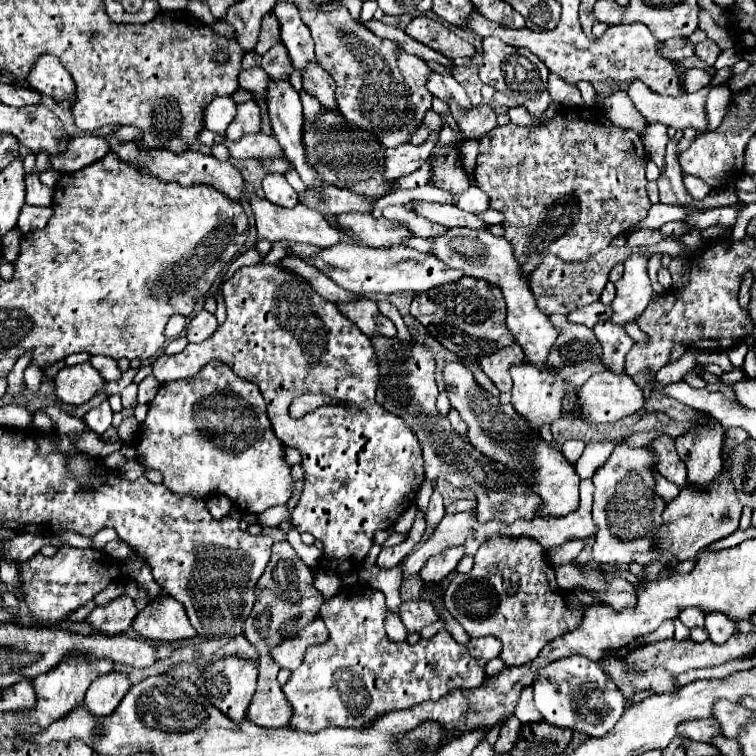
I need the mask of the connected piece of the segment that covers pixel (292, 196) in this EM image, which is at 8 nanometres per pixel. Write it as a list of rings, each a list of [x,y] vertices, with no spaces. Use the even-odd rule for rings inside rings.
[[[269,173],[263,179],[263,191],[265,191],[265,197],[279,207],[291,209],[299,203],[299,195],[295,193],[295,189],[287,183],[287,179],[281,173]]]

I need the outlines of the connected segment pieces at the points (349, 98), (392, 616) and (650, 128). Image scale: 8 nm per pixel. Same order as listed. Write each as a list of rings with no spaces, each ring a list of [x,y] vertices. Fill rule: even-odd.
[[[345,7],[333,11],[305,9],[301,11],[301,19],[313,35],[317,63],[335,79],[335,97],[341,115],[359,129],[373,133],[383,147],[409,143],[431,109],[433,95],[427,89],[429,65],[405,53],[393,41],[377,37],[363,23],[353,21]]]
[[[387,611],[387,615],[385,615],[385,631],[391,641],[405,641],[407,639],[407,629],[405,629],[403,621],[399,619],[399,615],[393,611]]]
[[[651,123],[645,127],[643,135],[643,145],[649,153],[649,159],[659,167],[659,171],[665,171],[665,147],[669,143],[667,137],[667,127],[661,123]]]

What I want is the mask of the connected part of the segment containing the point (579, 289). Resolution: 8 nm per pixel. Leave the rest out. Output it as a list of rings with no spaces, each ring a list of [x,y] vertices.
[[[665,241],[665,243],[659,243],[659,245],[651,245],[651,247],[633,247],[633,249],[629,249],[629,247],[607,247],[601,253],[589,257],[587,261],[571,261],[571,263],[569,261],[561,261],[559,257],[547,255],[541,261],[541,273],[531,273],[529,275],[529,285],[531,285],[531,291],[533,291],[535,299],[537,299],[537,305],[547,315],[553,315],[553,313],[567,315],[569,311],[573,311],[577,307],[591,305],[591,303],[599,301],[599,295],[601,295],[601,291],[605,289],[605,285],[609,281],[609,271],[617,263],[623,263],[633,253],[643,253],[647,259],[653,257],[655,253],[671,253],[671,257],[677,257],[673,247],[677,247],[677,245],[671,243],[671,241]]]

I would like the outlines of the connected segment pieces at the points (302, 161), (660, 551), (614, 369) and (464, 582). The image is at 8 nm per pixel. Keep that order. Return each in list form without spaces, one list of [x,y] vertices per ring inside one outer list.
[[[269,81],[269,89],[267,89],[267,103],[269,103],[269,119],[271,119],[271,127],[275,131],[277,141],[281,143],[289,163],[295,167],[295,171],[299,173],[301,181],[305,183],[305,187],[309,189],[321,189],[323,187],[323,179],[321,175],[307,165],[307,157],[305,157],[305,147],[303,147],[303,109],[301,109],[301,99],[299,93],[291,87],[291,83],[283,83],[281,85],[273,85],[273,81]]]
[[[723,471],[721,481],[717,481],[717,489],[713,493],[693,493],[689,485],[681,489],[679,497],[667,503],[663,511],[663,525],[653,537],[653,547],[655,553],[659,555],[657,561],[643,565],[645,575],[643,579],[647,581],[657,581],[661,577],[667,577],[669,571],[673,571],[671,561],[685,561],[693,559],[701,549],[705,549],[709,543],[723,539],[739,529],[739,517],[741,517],[743,505],[735,497],[735,487],[729,481],[727,471]]]
[[[599,321],[595,325],[595,337],[599,339],[603,347],[601,365],[605,365],[611,373],[623,373],[625,369],[625,355],[633,347],[633,339],[621,329],[619,325],[613,325],[611,321]]]
[[[489,537],[475,555],[473,571],[467,575],[457,573],[443,601],[469,637],[493,635],[503,643],[501,659],[507,667],[533,661],[549,641],[575,631],[585,613],[567,605],[565,593],[557,589],[555,571],[545,549],[531,537]]]

